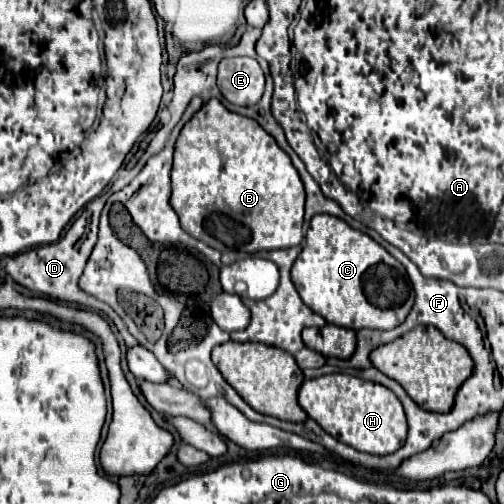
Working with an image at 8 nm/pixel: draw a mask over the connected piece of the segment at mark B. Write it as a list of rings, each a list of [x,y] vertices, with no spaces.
[[[216,98],[208,100],[192,116],[176,140],[170,204],[190,236],[220,252],[240,250],[254,254],[260,250],[292,248],[304,240],[304,186],[290,158],[256,120],[226,110]]]

